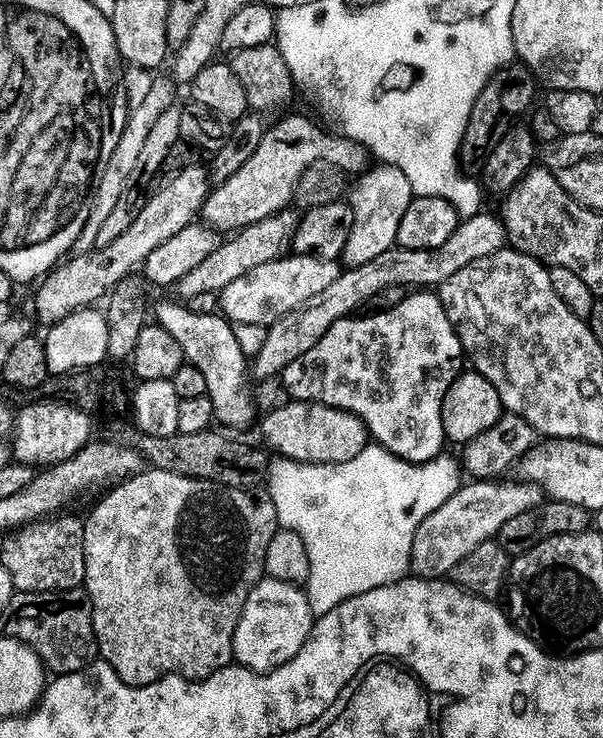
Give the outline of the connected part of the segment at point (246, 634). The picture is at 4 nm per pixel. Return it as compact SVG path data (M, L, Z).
M264 578L252 588L244 600L244 609L235 617L236 629L230 632L230 652L236 655L235 663L251 672L271 672L303 648L312 632L314 617L305 593L295 584L284 580Z

